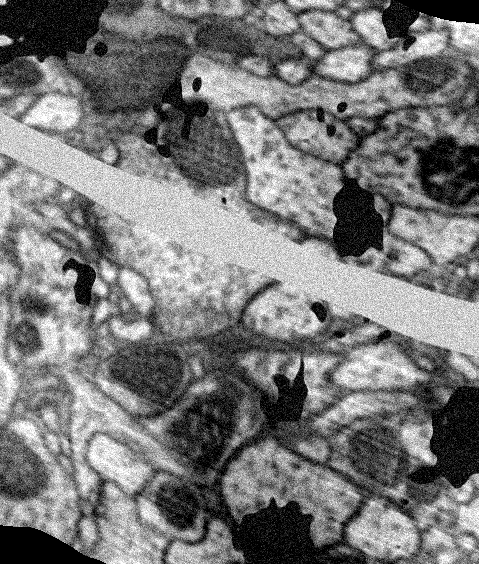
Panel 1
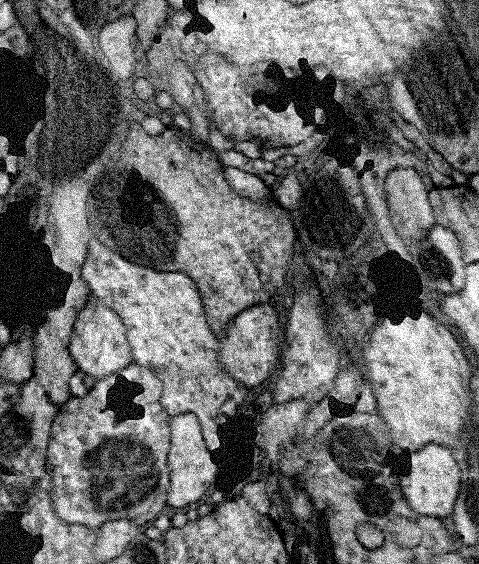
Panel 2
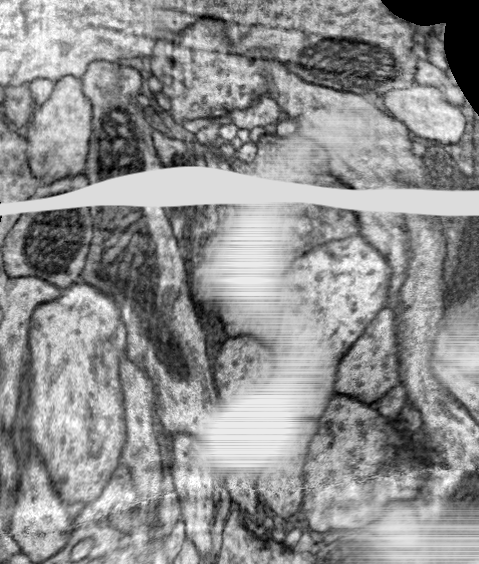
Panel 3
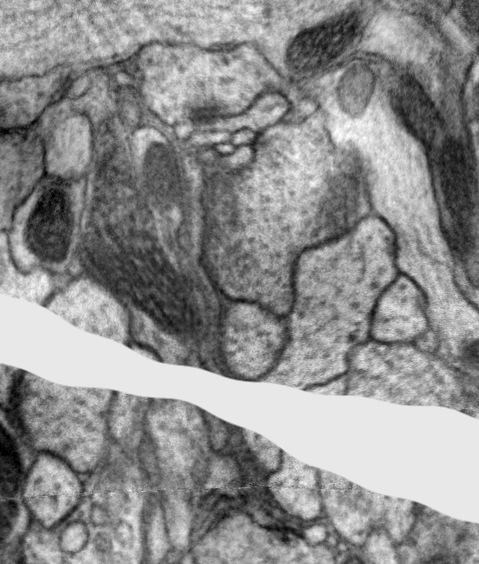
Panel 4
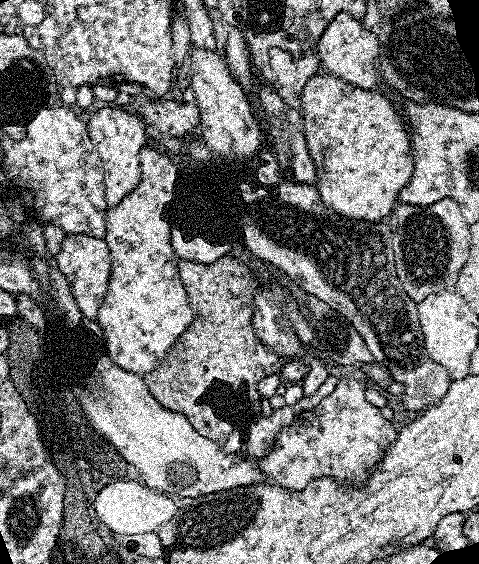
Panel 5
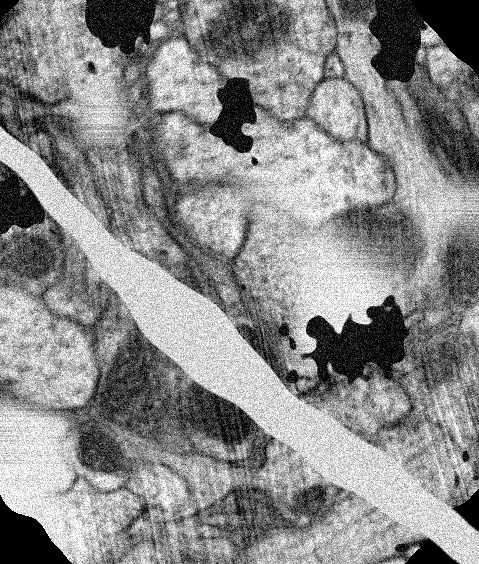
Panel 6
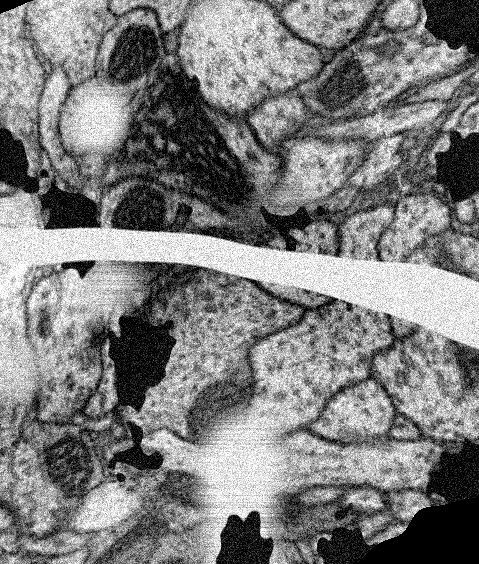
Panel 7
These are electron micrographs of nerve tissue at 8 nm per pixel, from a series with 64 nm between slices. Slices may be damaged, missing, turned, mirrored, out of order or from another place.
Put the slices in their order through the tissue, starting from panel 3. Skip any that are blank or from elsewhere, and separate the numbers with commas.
3, 5, 4, 7, 6, 1, 2

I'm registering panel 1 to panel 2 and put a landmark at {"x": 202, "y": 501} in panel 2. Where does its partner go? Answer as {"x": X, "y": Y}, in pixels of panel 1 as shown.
{"x": 476, "y": 254}

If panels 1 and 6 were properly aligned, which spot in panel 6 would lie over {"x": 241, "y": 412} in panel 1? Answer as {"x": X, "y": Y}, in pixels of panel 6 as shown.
{"x": 120, "y": 351}

